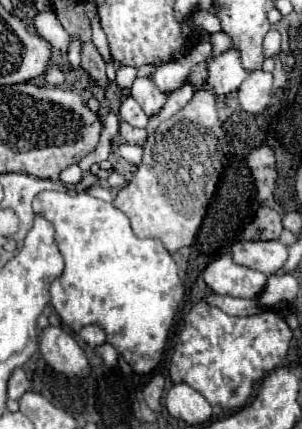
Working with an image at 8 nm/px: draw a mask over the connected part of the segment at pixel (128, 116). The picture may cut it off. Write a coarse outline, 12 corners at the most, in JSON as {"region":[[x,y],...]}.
{"region":[[134,97],[120,103],[118,117],[134,127],[146,127],[148,117]]}

